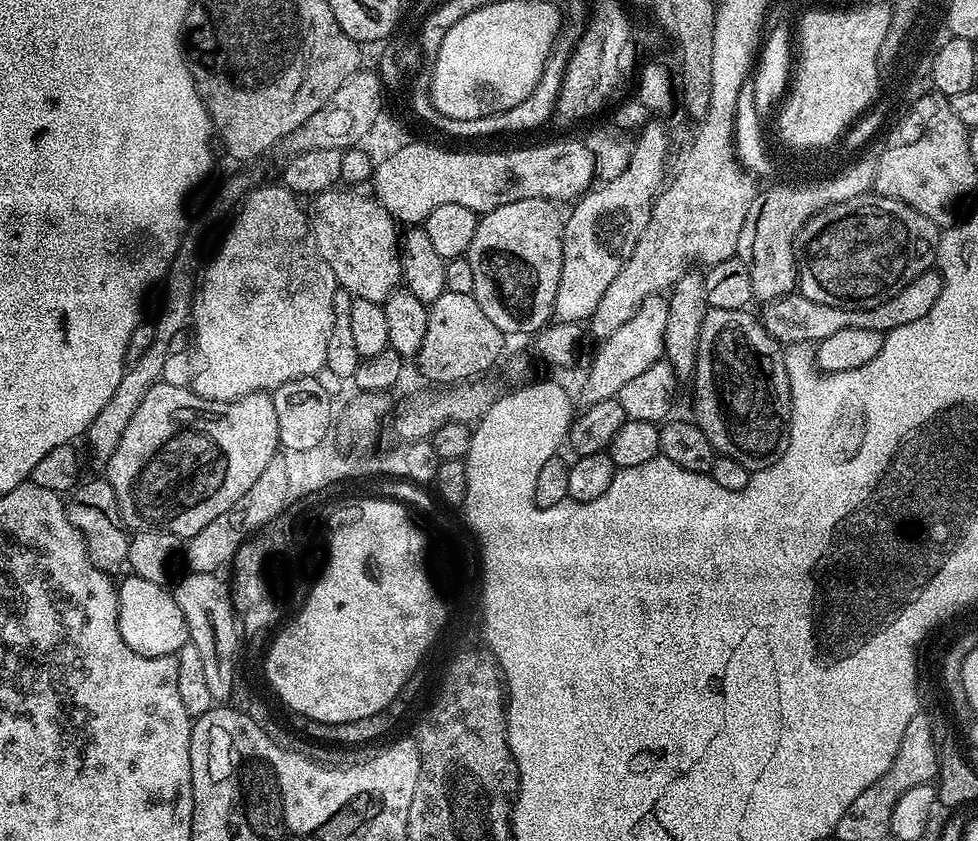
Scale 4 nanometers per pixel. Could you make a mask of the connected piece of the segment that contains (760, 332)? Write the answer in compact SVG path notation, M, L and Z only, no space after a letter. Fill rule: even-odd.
M709 308L701 337L712 339L712 364L697 367L694 373L695 383L704 384L697 390L699 400L696 404L698 425L705 432L719 455L734 458L734 462L742 462L749 470L768 468L786 450L788 445L788 426L792 422L792 395L790 394L790 378L784 365L785 349L764 329L751 311L718 310Z

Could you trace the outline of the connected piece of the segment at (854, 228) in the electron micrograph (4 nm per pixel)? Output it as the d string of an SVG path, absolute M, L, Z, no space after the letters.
M865 194L841 204L829 204L812 217L806 229L809 245L807 260L798 268L798 292L814 302L830 306L872 308L894 298L894 294L929 271L938 260L941 229L930 218L892 196Z

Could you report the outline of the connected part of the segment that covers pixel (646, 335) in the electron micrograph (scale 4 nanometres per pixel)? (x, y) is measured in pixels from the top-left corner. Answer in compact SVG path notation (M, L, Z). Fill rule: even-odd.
M658 302L644 303L621 329L602 340L599 345L601 348L597 350L596 357L588 368L588 377L585 380L583 378L582 387L578 392L585 405L617 399L626 382L638 378L642 370L650 370L650 366L654 366L654 362L658 362L665 355L664 331L668 309L663 303L656 303Z

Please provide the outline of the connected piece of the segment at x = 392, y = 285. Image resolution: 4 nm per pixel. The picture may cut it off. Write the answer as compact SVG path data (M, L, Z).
M340 186L329 188L326 192L315 193L313 200L316 201L313 202L312 208L310 207L312 233L318 242L318 250L322 250L322 258L326 258L326 262L330 262L330 270L334 270L339 287L347 288L353 297L377 302L383 302L395 288L401 287L400 245L402 240L398 232L396 236L398 224L380 205L379 200L372 196L363 196L354 190L345 190Z

